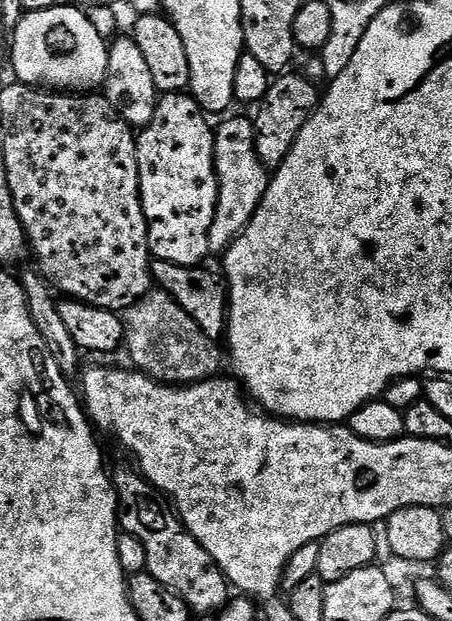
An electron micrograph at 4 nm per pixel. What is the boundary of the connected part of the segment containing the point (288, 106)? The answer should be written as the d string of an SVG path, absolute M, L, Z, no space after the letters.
M294 70L278 74L270 81L268 94L264 94L262 103L257 105L253 113L254 133L256 134L256 152L260 162L267 169L276 170L288 158L300 130L314 117L320 103L320 88L315 81L305 74L297 76Z

